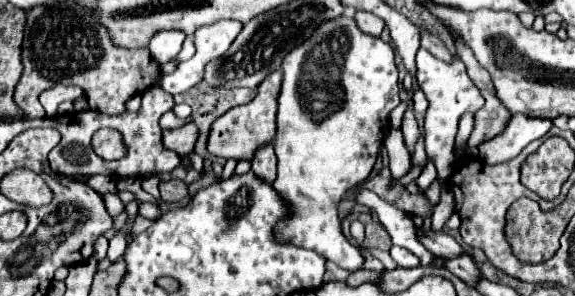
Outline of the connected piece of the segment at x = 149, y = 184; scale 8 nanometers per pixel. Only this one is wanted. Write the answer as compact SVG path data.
M158 175L144 176L141 180L141 186L144 191L154 196L157 200L160 199L159 183L161 179Z

